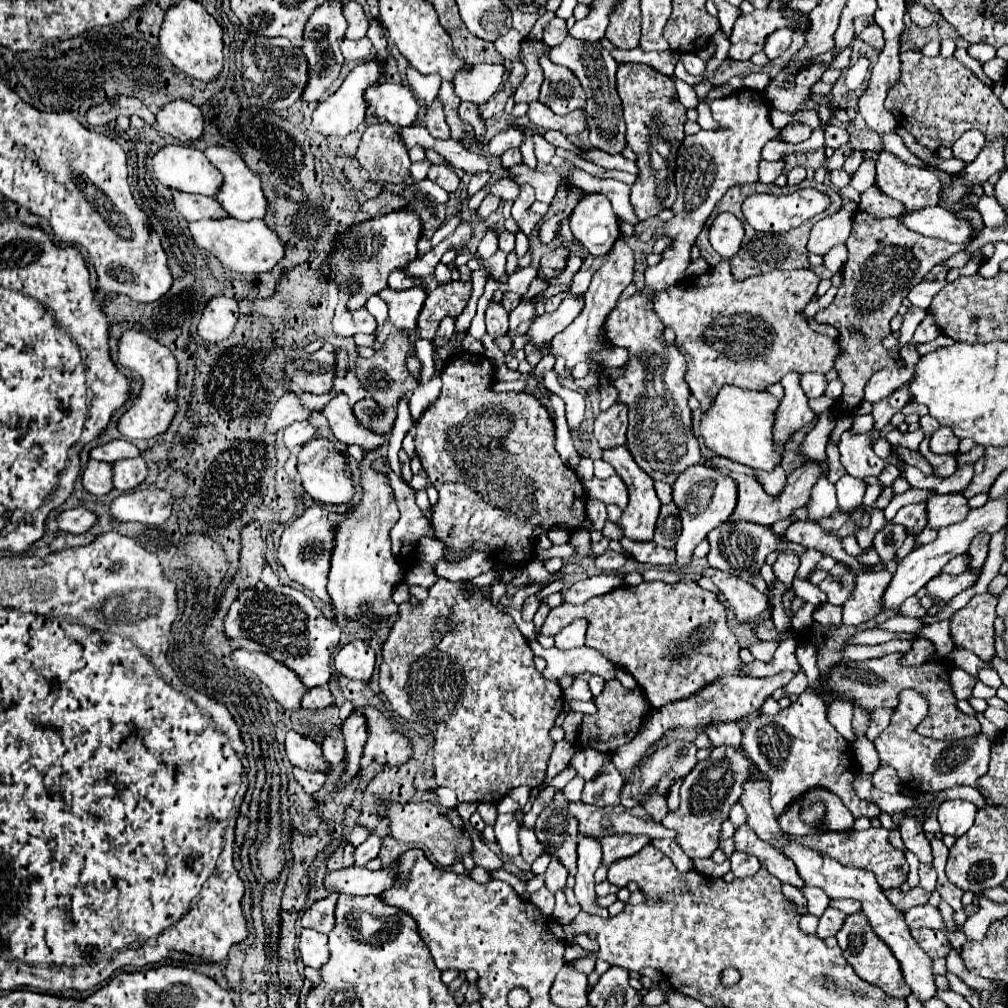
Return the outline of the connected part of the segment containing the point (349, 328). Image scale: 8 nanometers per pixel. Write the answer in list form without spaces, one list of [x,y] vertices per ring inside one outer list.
[[[340,292],[340,302],[336,306],[336,316],[334,316],[334,334],[336,336],[354,336],[358,332],[364,334],[372,334],[376,330],[376,318],[366,310],[366,308],[358,308],[358,310],[346,310],[346,300],[348,300],[348,292]]]

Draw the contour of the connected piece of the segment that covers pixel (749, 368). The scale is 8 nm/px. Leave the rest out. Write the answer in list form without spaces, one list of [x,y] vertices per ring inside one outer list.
[[[714,266],[702,276],[688,276],[666,290],[654,292],[654,312],[664,326],[676,332],[676,348],[686,358],[684,380],[690,386],[690,392],[700,400],[702,410],[712,404],[714,394],[718,394],[720,386],[724,384],[766,390],[770,384],[780,382],[788,372],[826,374],[832,368],[834,356],[840,352],[836,350],[836,340],[814,332],[798,314],[816,294],[818,282],[820,278],[812,270],[774,270],[752,276],[744,282],[734,282],[728,266]]]

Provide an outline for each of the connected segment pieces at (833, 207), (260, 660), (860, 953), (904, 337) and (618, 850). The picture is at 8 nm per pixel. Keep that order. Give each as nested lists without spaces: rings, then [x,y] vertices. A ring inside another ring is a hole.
[[[828,188],[828,190],[826,190],[826,194],[830,196],[832,204],[830,204],[830,206],[824,210],[824,216],[830,216],[830,214],[834,214],[836,210],[840,210],[840,206],[842,206],[842,198],[840,198],[838,190],[834,190],[834,188]]]
[[[234,650],[230,658],[238,668],[252,672],[262,684],[266,684],[282,708],[300,708],[300,698],[308,688],[304,688],[300,678],[296,678],[296,674],[292,674],[292,670],[284,664],[268,658],[268,654],[254,654],[246,650]]]
[[[858,912],[858,914],[848,916],[844,922],[844,928],[836,934],[836,938],[838,938],[838,946],[842,948],[844,958],[850,962],[850,966],[862,980],[882,988],[890,998],[906,998],[910,994],[908,984],[902,978],[900,964],[896,962],[894,954],[888,950],[888,946],[880,942],[876,934],[872,934],[872,928],[868,926],[868,920],[864,920],[864,914]]]
[[[914,305],[908,309],[907,313],[903,316],[904,320],[900,329],[900,346],[894,348],[894,350],[892,350],[892,354],[898,354],[904,344],[907,344],[911,340],[916,328],[926,316],[925,311],[926,310],[918,308]]]
[[[606,836],[606,848],[602,850],[602,864],[612,866],[614,862],[638,854],[650,840],[644,836]]]

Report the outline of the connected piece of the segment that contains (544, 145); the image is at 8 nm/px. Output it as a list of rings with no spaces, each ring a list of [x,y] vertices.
[[[508,124],[508,126],[516,126],[516,128],[520,128],[522,132],[530,132],[530,134],[532,134],[532,138],[534,138],[534,144],[536,144],[536,148],[534,148],[536,158],[538,158],[540,162],[544,162],[544,164],[548,164],[548,162],[550,162],[550,158],[555,154],[555,147],[552,146],[550,142],[546,142],[546,140],[542,138],[542,134],[540,134],[540,132],[532,130],[532,128],[526,128],[526,126],[518,126],[518,124]]]

